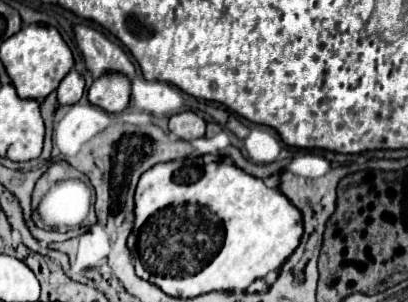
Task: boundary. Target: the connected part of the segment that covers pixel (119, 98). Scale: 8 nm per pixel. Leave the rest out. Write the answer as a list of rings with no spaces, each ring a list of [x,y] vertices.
[[[103,73],[89,89],[89,101],[107,113],[121,113],[131,99],[131,81],[123,73]]]

